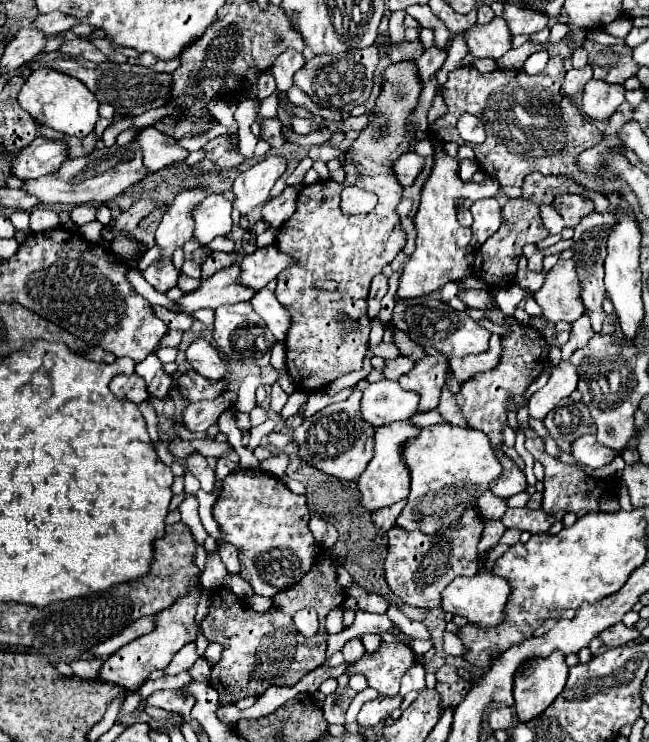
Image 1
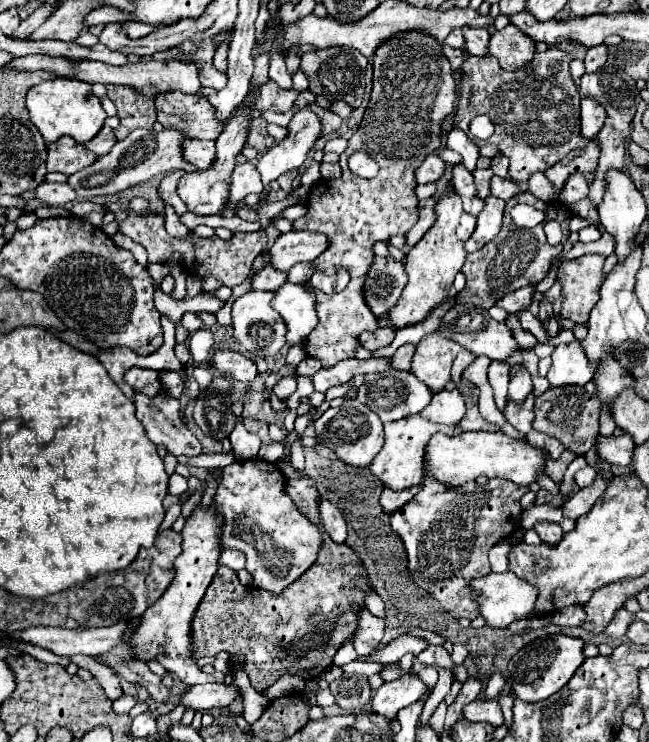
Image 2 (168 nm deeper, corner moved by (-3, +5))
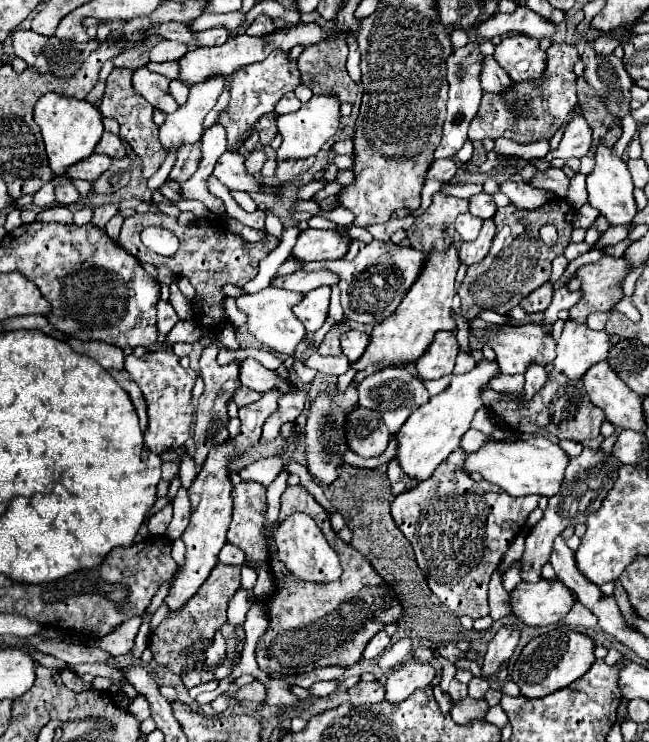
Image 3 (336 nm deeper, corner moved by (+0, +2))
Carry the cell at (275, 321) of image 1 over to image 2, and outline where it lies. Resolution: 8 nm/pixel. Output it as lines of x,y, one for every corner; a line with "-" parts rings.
284,283
274,291
270,305
284,319
286,341
290,345
302,343
310,335
310,329
314,329
314,325
318,323
314,311
314,295
310,295
310,291
306,291
302,285

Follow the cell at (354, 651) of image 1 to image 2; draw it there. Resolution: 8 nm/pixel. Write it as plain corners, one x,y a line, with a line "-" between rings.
366,607
358,609
358,627
352,637
352,645
358,655
370,655
382,641
384,621
372,615

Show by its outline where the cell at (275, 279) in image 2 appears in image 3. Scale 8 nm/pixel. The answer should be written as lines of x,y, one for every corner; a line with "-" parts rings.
299,270
299,272
293,272
289,276
279,276
271,282
271,286
277,286
277,288
287,288
287,290
293,290
293,292
311,292
319,286
333,286
339,282
339,276
331,270
313,270
313,272
307,272
307,270

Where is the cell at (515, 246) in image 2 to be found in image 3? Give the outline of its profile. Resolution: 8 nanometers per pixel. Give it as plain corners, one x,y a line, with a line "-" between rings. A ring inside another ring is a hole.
559,200
559,206
547,204
537,210
519,210
515,206
499,208
493,216
493,222
497,226
493,246
481,262
469,266
459,288
463,316
475,318
481,310
493,310
507,316
511,308
519,306
523,298
527,298
535,288
547,282
551,276
551,260
563,254
563,250
571,242
573,214
575,208
565,200
-
545,224
553,224
559,230
559,242
555,242
553,246
543,244
543,240
539,238
539,228

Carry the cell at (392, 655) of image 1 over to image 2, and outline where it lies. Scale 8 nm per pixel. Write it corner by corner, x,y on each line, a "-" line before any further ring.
392,663
392,665
384,665
384,669
380,671
380,677
384,681
396,681
404,675
404,671
398,667
398,663

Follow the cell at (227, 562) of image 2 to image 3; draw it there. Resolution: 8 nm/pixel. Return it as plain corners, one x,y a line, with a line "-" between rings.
229,542
223,546
223,550
219,554
219,562
223,562
223,564
243,564
243,560
245,560
243,550

